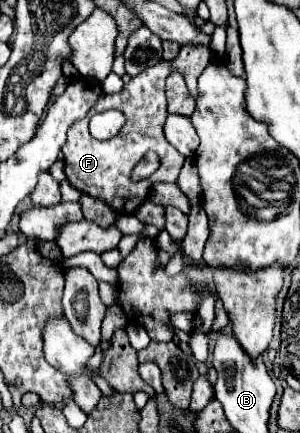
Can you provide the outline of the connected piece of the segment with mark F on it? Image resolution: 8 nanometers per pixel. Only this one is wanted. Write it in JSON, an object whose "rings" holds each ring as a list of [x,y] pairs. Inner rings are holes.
{"rings":[[[149,67],[141,71],[139,75],[135,75],[129,83],[125,83],[121,93],[101,97],[101,111],[119,109],[127,117],[127,123],[119,131],[119,135],[115,135],[113,139],[97,141],[91,137],[89,119],[95,115],[97,111],[95,107],[87,113],[87,117],[77,121],[77,125],[71,125],[67,133],[67,143],[63,145],[67,181],[73,187],[77,187],[81,193],[101,199],[119,215],[133,215],[139,209],[139,205],[143,205],[143,201],[149,197],[153,183],[159,183],[159,181],[177,183],[179,171],[183,167],[185,157],[181,157],[181,153],[175,153],[175,147],[163,135],[163,125],[169,115],[167,99],[165,99],[165,79],[167,77],[161,77],[161,73],[153,73],[153,67]],[[147,151],[155,151],[159,155],[161,167],[149,179],[133,183],[129,179],[131,169]]]}

